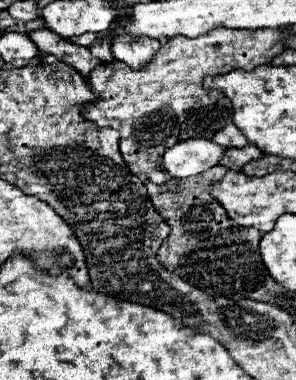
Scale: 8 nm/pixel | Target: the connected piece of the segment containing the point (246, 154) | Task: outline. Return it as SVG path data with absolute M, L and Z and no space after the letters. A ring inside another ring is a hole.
M248 144L246 148L228 148L222 158L222 166L230 168L230 170L240 170L244 164L262 158L262 154L264 152L252 144Z

